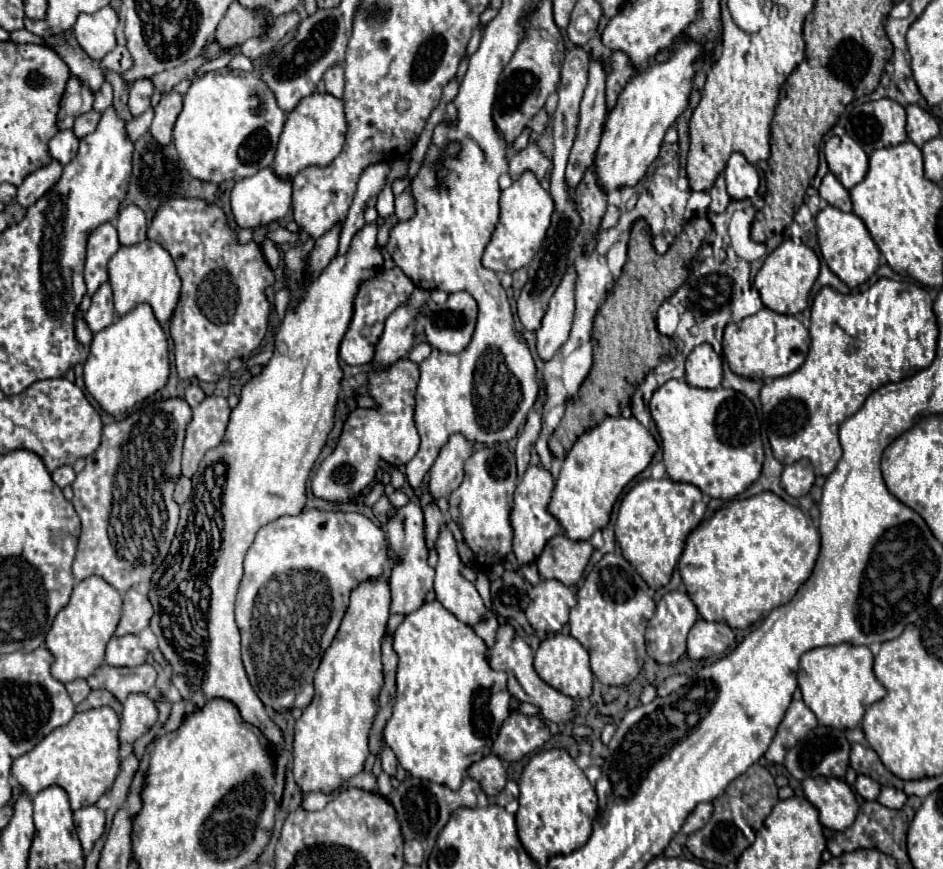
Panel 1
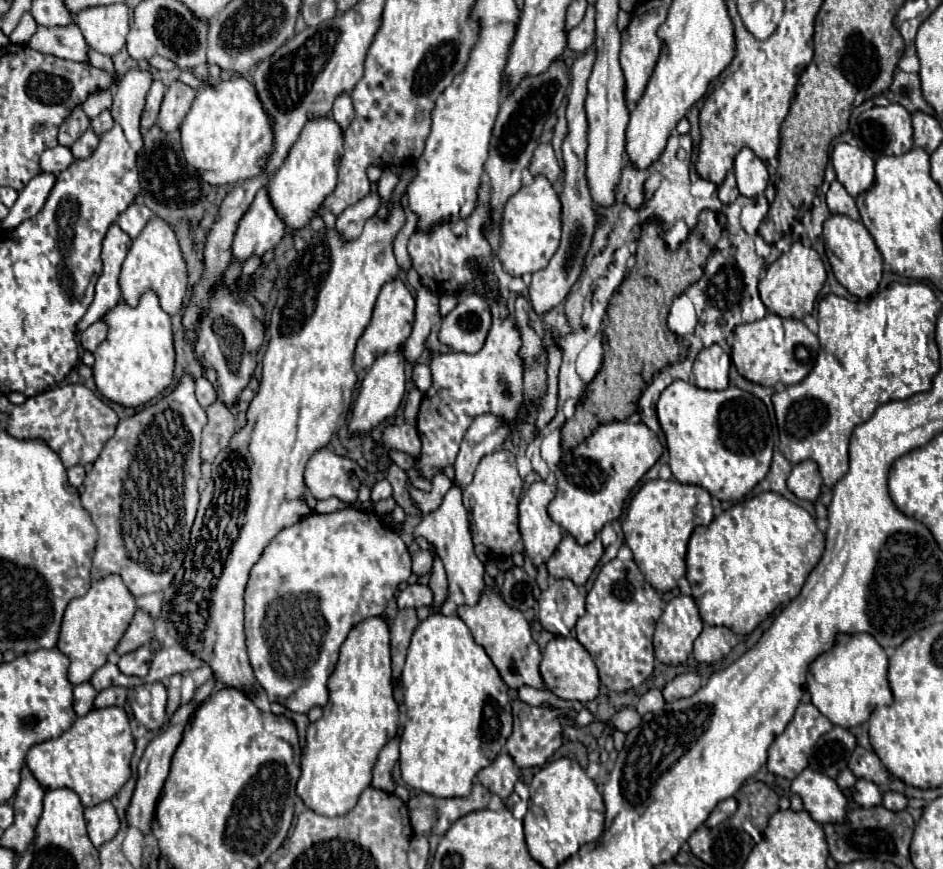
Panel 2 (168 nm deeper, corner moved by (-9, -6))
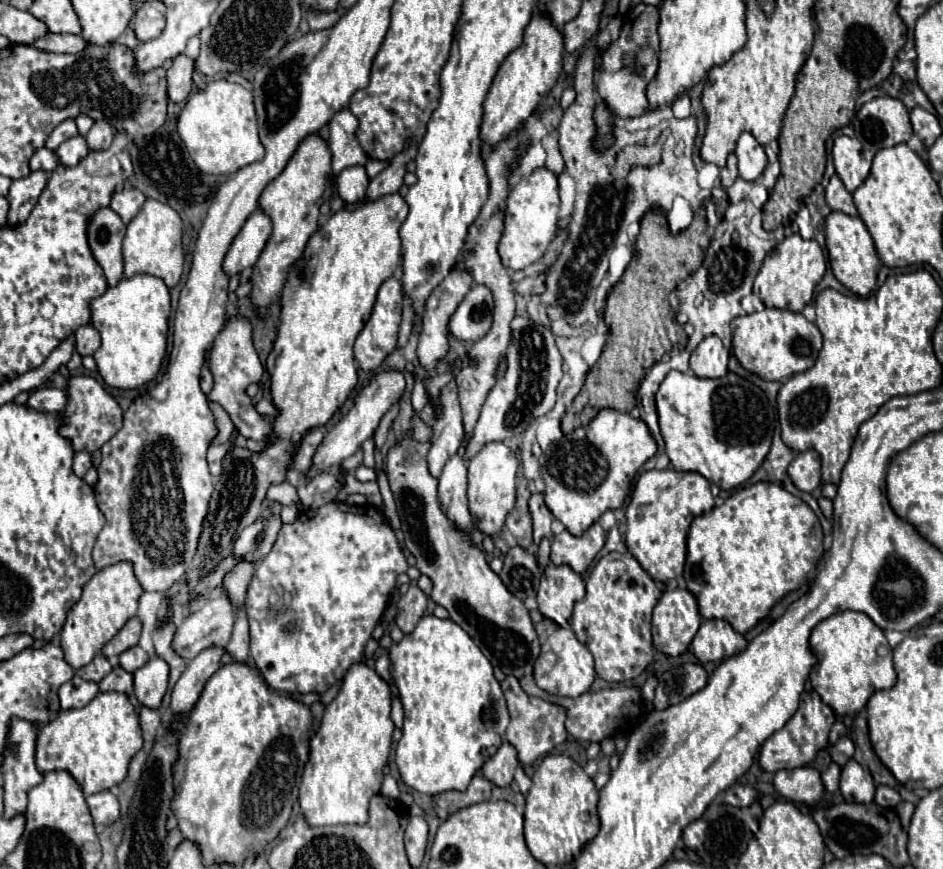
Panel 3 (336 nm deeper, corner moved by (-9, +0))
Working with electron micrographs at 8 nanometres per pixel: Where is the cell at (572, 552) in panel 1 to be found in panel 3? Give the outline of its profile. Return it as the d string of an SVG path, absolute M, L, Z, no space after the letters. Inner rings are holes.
M593 523L583 537L575 537L569 531L563 531L551 539L551 563L569 565L575 573L585 573L595 555L605 545L605 531L599 523Z

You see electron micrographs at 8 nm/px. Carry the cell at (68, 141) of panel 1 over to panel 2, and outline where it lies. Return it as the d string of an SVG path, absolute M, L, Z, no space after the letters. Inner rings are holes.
M53 147L53 149L45 149L41 153L41 171L47 171L47 173L53 173L53 175L59 175L63 169L67 169L71 163L73 163L73 155L67 147Z

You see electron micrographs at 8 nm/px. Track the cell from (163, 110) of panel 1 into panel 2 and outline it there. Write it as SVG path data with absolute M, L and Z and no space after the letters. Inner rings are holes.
M173 81L165 91L165 99L163 99L159 121L157 121L159 127L163 131L175 131L185 119L187 111L191 109L193 99L195 99L195 89L191 89L189 85L181 81Z

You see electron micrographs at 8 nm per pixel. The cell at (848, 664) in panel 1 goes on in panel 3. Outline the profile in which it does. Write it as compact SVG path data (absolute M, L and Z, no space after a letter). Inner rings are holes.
M843 611L821 621L813 629L809 643L817 657L809 681L819 693L821 701L829 705L839 717L857 715L875 691L893 687L897 679L891 661L891 647L883 631L873 625L865 613Z

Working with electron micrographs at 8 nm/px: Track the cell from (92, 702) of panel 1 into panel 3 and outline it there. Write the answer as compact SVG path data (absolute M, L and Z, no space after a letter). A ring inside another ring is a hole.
M117 665L109 675L105 675L105 677L99 681L99 689L101 689L103 693L109 693L109 691L131 693L131 691L133 691L133 675L131 675L131 673L125 673L125 669L121 669L121 667Z

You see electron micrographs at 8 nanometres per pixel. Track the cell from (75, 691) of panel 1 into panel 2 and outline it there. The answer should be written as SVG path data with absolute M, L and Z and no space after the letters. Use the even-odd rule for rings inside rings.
M81 683L73 687L73 709L77 717L87 715L93 709L93 701L97 697L97 691L93 689L91 683Z

